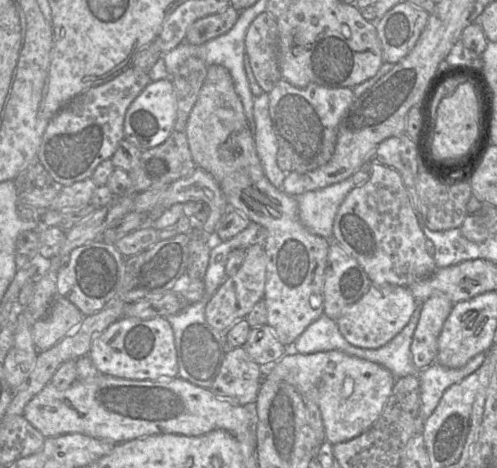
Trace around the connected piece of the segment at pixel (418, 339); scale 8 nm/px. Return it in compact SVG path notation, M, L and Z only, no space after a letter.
M441 292L424 301L411 343L412 361L418 369L425 369L436 362L438 337L453 305Z

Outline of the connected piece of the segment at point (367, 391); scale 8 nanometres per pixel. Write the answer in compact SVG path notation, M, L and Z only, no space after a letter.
M339 350L285 355L264 369L264 378L287 382L301 393L304 400L310 399L318 404L325 428L326 441L332 445L352 440L368 431L380 417L396 382L396 378L385 367Z

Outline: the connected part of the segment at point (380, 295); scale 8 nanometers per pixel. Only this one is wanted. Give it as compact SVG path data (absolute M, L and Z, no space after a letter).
M394 284L373 285L336 320L342 336L353 346L377 349L391 341L409 322L417 300L408 287Z

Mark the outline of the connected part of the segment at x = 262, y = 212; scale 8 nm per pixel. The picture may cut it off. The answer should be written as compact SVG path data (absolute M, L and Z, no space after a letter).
M217 64L208 66L206 79L187 120L186 135L195 165L216 179L230 209L239 211L250 222L257 223L267 230L264 244L266 283L263 298L267 308L267 325L283 345L294 346L294 342L306 328L324 314L324 274L331 240L308 231L299 219L297 199L274 187L266 177L256 152L242 101L235 91L229 70L224 66Z

